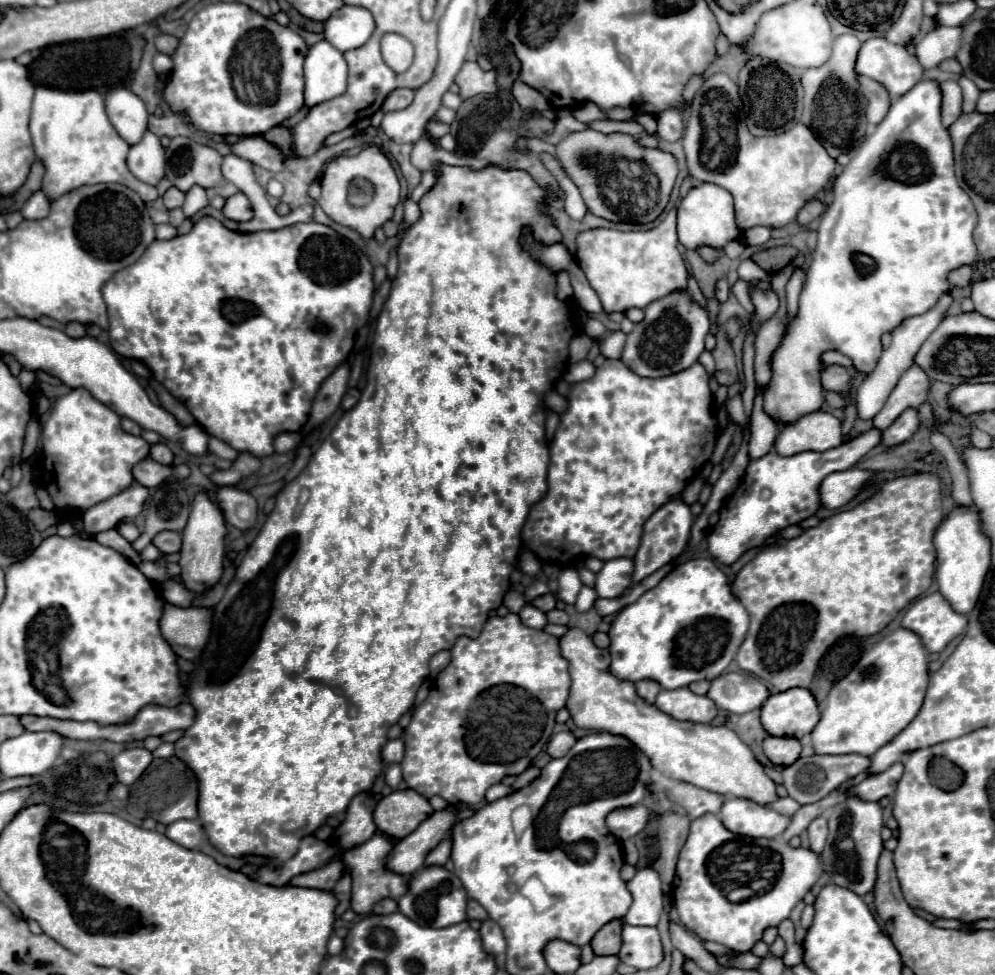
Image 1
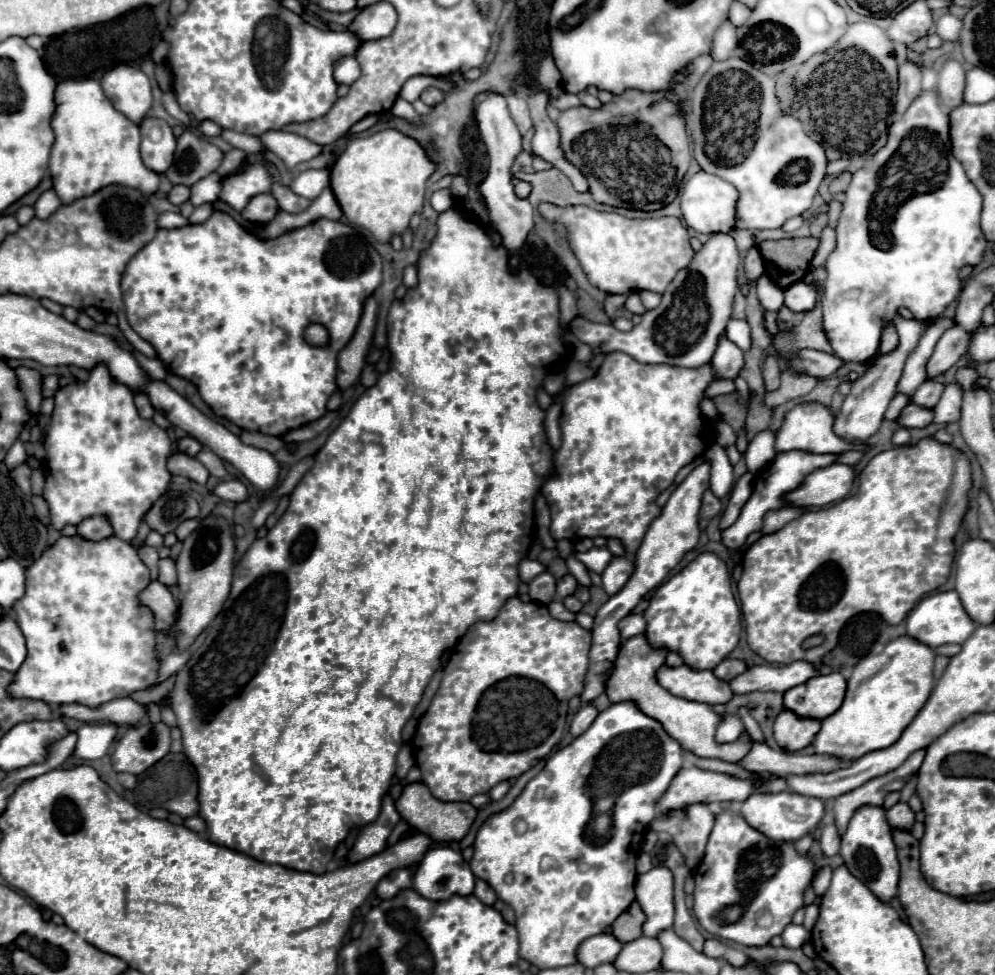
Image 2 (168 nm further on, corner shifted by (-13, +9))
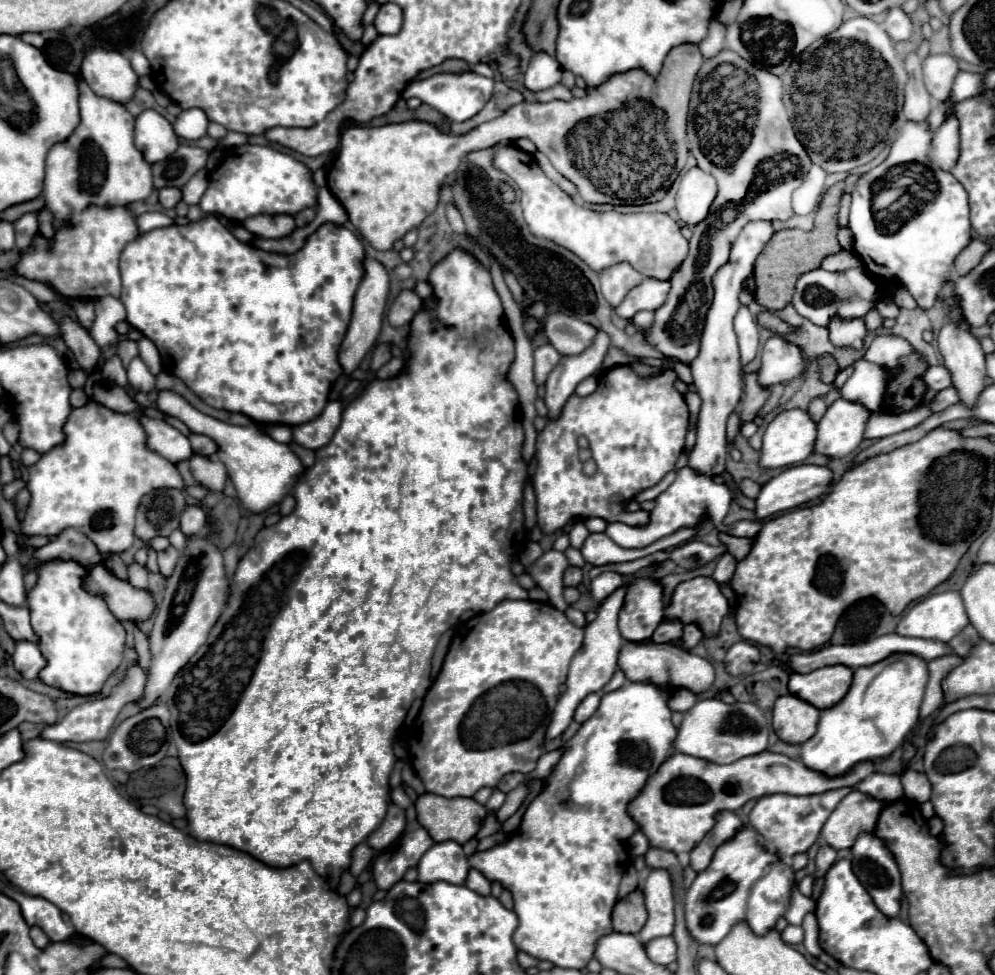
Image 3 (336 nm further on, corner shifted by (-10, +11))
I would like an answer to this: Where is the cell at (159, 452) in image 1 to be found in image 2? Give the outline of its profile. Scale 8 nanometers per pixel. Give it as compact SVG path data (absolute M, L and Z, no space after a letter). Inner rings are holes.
M185 436L179 440L179 452L187 454L187 456L195 456L201 448L203 448L203 444L191 436Z

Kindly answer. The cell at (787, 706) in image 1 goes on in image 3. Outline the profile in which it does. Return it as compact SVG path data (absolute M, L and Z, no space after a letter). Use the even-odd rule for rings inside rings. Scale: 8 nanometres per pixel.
M826 666L810 674L792 674L788 682L790 694L814 704L816 708L830 708L838 704L852 682L852 670L848 666Z

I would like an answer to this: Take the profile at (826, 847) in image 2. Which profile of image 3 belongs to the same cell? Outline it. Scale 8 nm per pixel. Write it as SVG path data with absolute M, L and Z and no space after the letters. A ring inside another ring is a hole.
M828 844L820 846L818 856L816 856L816 876L824 876L826 870L834 864L834 860L836 860L836 850L830 848Z

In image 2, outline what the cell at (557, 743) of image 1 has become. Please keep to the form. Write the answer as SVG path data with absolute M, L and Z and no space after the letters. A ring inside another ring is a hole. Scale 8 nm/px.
M585 704L583 708L579 708L579 712L575 714L575 718L573 718L573 722L571 722L571 734L577 738L577 736L581 736L589 726L591 726L591 722L597 718L597 708L595 706L591 706L591 704Z

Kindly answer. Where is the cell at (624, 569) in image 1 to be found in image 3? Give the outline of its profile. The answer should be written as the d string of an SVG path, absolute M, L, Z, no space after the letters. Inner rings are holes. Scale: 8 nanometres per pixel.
M602 572L600 576L596 576L590 584L590 594L602 602L604 598L608 598L616 588L620 588L624 584L624 578L622 574L618 572Z

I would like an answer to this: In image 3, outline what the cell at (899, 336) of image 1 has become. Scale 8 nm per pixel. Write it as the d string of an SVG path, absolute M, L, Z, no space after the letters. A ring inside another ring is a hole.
M838 398L818 422L816 452L842 458L854 452L864 440L870 410L860 402Z

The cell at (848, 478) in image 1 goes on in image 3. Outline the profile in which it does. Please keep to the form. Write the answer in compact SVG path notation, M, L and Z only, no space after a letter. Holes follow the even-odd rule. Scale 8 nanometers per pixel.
M792 466L762 486L756 498L756 516L762 520L816 500L830 482L832 470L828 466Z

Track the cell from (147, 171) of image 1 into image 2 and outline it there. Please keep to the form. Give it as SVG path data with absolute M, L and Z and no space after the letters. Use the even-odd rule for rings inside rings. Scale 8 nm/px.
M143 118L141 128L141 158L147 168L163 174L173 162L175 136L171 126L159 118Z

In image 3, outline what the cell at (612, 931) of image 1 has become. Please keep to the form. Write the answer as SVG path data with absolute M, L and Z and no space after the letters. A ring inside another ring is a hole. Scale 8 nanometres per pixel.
M634 890L626 898L622 898L612 912L614 932L636 934L646 924L646 908L640 890Z

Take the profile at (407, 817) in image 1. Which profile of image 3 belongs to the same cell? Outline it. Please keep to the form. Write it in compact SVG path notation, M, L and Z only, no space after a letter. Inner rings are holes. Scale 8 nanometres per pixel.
M424 792L416 798L414 808L416 808L418 824L428 830L428 834L434 842L454 840L458 844L464 844L470 838L474 838L474 834L478 832L484 816L486 816L486 808L472 798L442 798L442 796L434 796L428 792Z

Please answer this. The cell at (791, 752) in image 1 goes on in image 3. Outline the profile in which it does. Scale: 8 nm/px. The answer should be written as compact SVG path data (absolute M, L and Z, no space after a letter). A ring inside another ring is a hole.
M786 694L780 696L774 704L772 726L782 742L802 744L814 734L814 728L818 726L818 716L818 708L792 694Z

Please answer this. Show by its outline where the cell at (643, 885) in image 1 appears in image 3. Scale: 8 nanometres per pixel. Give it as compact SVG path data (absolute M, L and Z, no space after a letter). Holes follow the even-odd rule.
M662 868L650 870L642 894L648 910L648 922L640 930L642 944L658 936L670 936L674 930L674 898L668 872Z

